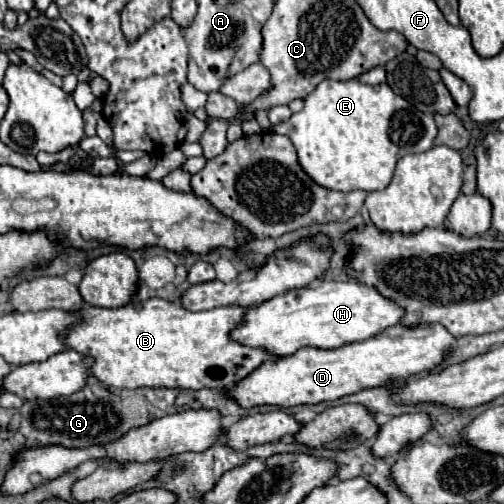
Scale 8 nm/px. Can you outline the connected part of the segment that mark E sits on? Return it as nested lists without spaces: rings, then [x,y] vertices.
[[[324,79],[306,99],[304,109],[294,113],[288,121],[274,127],[276,133],[292,139],[298,151],[298,163],[318,183],[320,187],[334,191],[378,191],[384,189],[394,173],[396,161],[408,153],[422,153],[434,147],[436,139],[436,123],[432,115],[424,115],[414,105],[410,105],[400,95],[390,91],[388,83],[382,85],[366,85],[358,79],[348,81],[332,81]]]

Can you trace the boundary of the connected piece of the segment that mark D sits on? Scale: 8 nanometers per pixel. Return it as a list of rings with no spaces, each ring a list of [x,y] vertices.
[[[394,325],[366,341],[342,345],[336,349],[304,347],[290,357],[268,359],[250,375],[246,375],[246,379],[228,387],[226,395],[230,395],[230,399],[242,409],[258,405],[296,407],[304,403],[336,401],[344,395],[352,395],[368,387],[380,387],[394,379],[404,381],[412,375],[434,369],[454,341],[456,339],[442,325]]]

